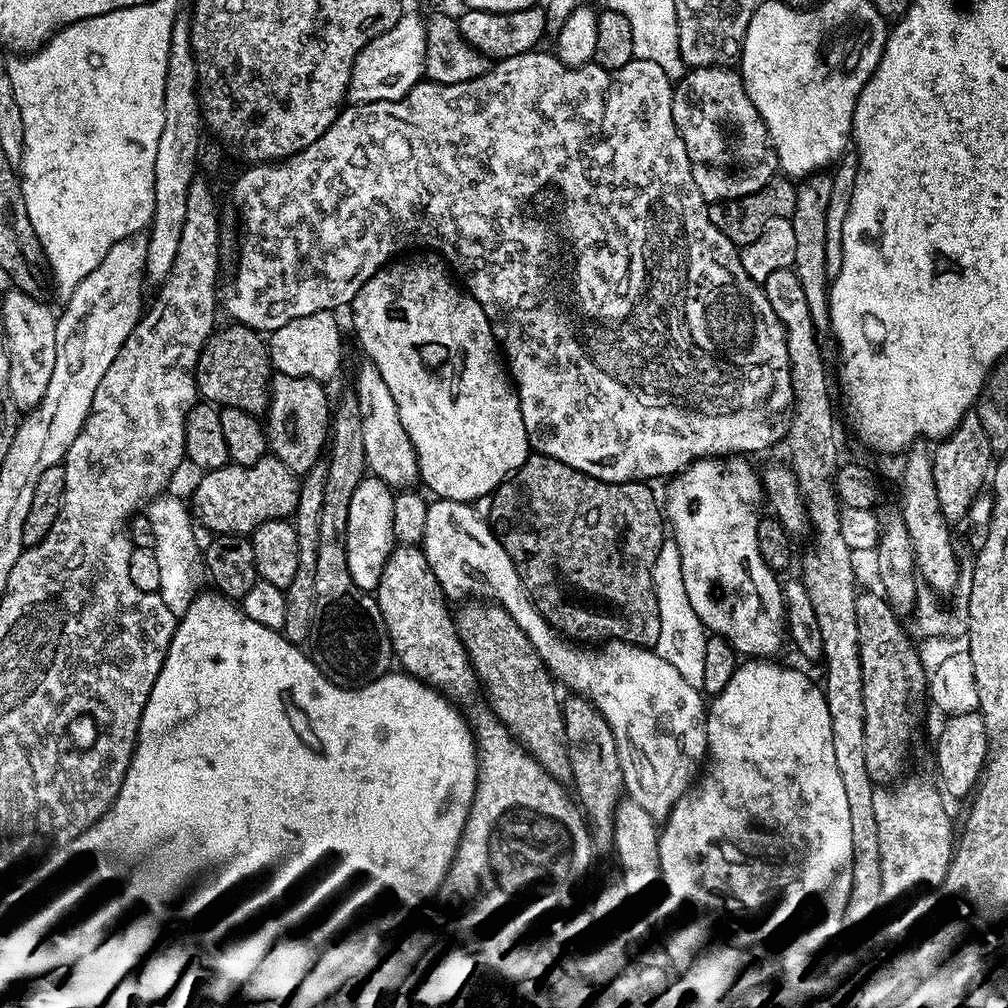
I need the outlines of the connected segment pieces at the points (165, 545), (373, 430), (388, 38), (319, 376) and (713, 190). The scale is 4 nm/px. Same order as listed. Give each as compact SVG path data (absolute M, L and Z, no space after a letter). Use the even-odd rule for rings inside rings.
M168 495L151 497L146 504L146 515L153 526L156 539L156 545L151 551L158 562L160 597L162 602L166 602L166 606L170 606L170 610L179 618L192 605L193 598L198 595L196 576L192 573L191 562L188 561L194 559L195 556L197 559L198 544L196 548L196 532L192 529L193 517L190 515L189 505L187 503L184 505L176 496ZM188 512L190 517L188 517Z
M370 362L356 372L356 389L354 395L362 414L362 440L366 446L367 471L386 482L393 490L408 490L412 483L420 480L420 467L414 446L406 434L406 426L402 426L402 418L398 418L398 406L394 402L394 394L382 382L382 374L378 374L378 366Z
M412 10L405 11L400 21L388 32L378 34L356 56L352 64L352 77L348 83L347 99L352 104L369 104L379 100L401 100L414 85L421 83L424 76L424 59L426 58L427 32L424 29L425 17L415 16Z
M335 311L315 312L274 329L266 340L273 369L281 376L305 376L321 382L334 379L340 372L340 324L336 316Z
M701 67L687 71L675 85L672 94L671 113L674 124L686 144L687 156L691 160L691 172L698 188L710 204L723 200L734 200L756 192L775 175L777 163L768 139L768 128L757 112L739 73L729 67ZM736 166L746 166L747 171Z

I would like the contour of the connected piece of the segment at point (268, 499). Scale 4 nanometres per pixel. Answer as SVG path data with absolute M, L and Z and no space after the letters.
M271 454L263 455L252 465L229 462L222 468L205 471L201 476L204 477L197 482L191 503L198 520L200 515L201 522L212 534L251 534L263 523L291 517L298 506L301 481L297 473L291 472Z

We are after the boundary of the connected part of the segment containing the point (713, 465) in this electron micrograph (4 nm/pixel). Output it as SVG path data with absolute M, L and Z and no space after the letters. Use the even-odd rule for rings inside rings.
M705 458L689 464L671 481L668 488L666 520L682 558L682 582L686 582L686 598L694 606L694 614L704 623L709 633L723 636L733 650L744 658L772 658L786 644L784 589L777 573L762 558L758 544L758 526L762 519L761 506L765 503L761 473L747 464L747 459L727 461L728 472L719 459Z

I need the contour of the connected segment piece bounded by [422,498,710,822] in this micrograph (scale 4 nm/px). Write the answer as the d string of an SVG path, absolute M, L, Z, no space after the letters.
M433 499L428 505L428 513L426 514L425 534L422 541L424 556L430 562L430 570L434 570L434 578L438 578L438 582L442 586L445 597L452 602L464 602L472 598L483 598L485 601L500 604L510 614L510 618L514 618L514 622L518 622L518 626L526 634L526 638L530 638L530 642L534 646L534 650L538 650L540 661L548 667L548 671L561 685L564 684L569 689L569 693L585 696L591 700L592 705L602 714L602 718L606 718L606 722L610 722L610 730L616 739L618 746L618 758L622 766L622 778L624 779L624 792L627 799L633 800L646 810L656 822L664 822L669 819L668 816L672 812L672 807L679 802L684 796L684 791L692 784L692 779L700 772L700 763L706 760L710 752L708 743L708 721L706 719L706 704L704 708L705 697L702 695L701 689L697 685L686 682L686 678L682 678L682 674L678 674L678 670L674 670L674 666L670 666L670 662L666 662L666 658L662 658L652 648L639 648L636 644L628 644L624 640L610 640L596 646L581 646L579 643L573 642L571 639L565 638L561 633L557 632L552 625L546 622L546 618L542 618L542 614L534 606L534 602L528 597L528 593L524 591L524 583L520 580L518 570L514 566L514 562L510 558L510 554L506 554L506 550L502 546L502 542L492 531L492 525L487 520L483 520L475 513L471 503L462 500L441 500Z

